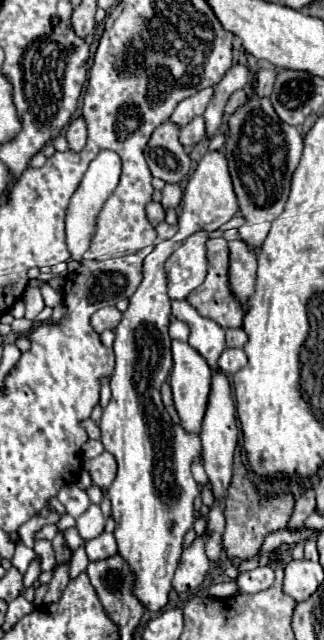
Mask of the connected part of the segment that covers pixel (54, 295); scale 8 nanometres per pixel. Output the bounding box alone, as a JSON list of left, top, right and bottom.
[40,284,63,308]

